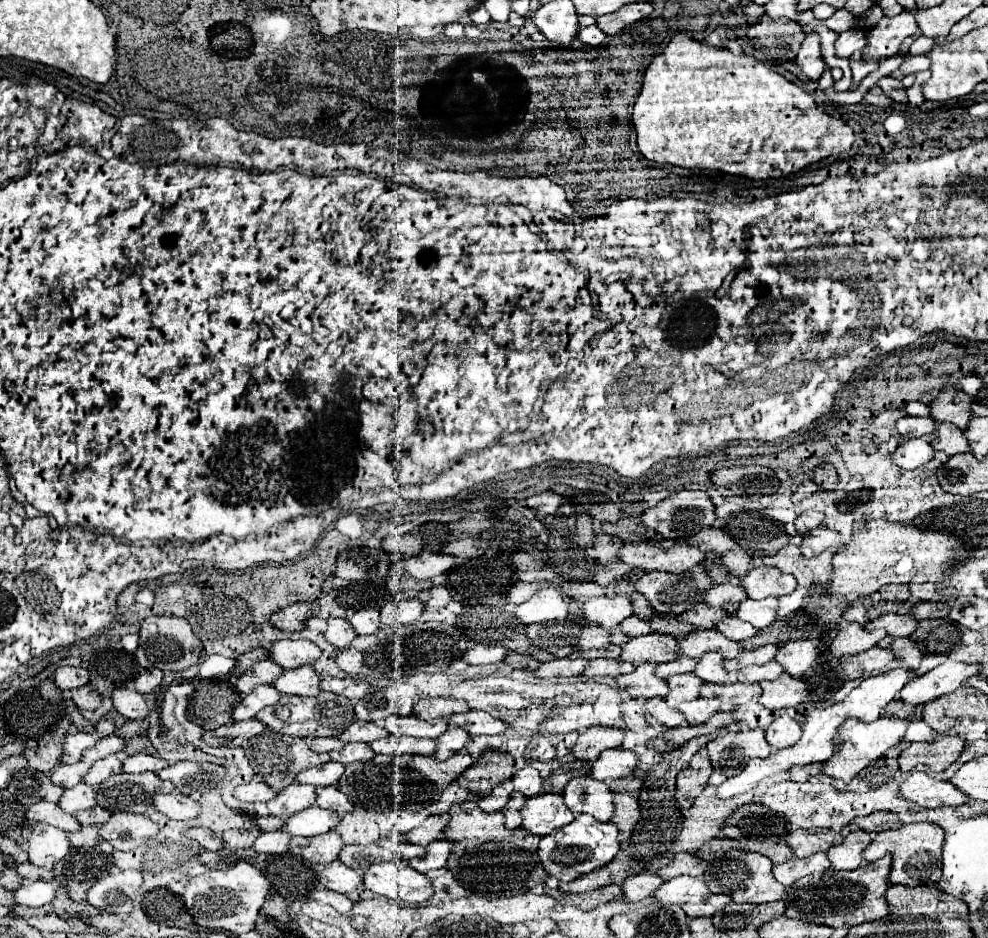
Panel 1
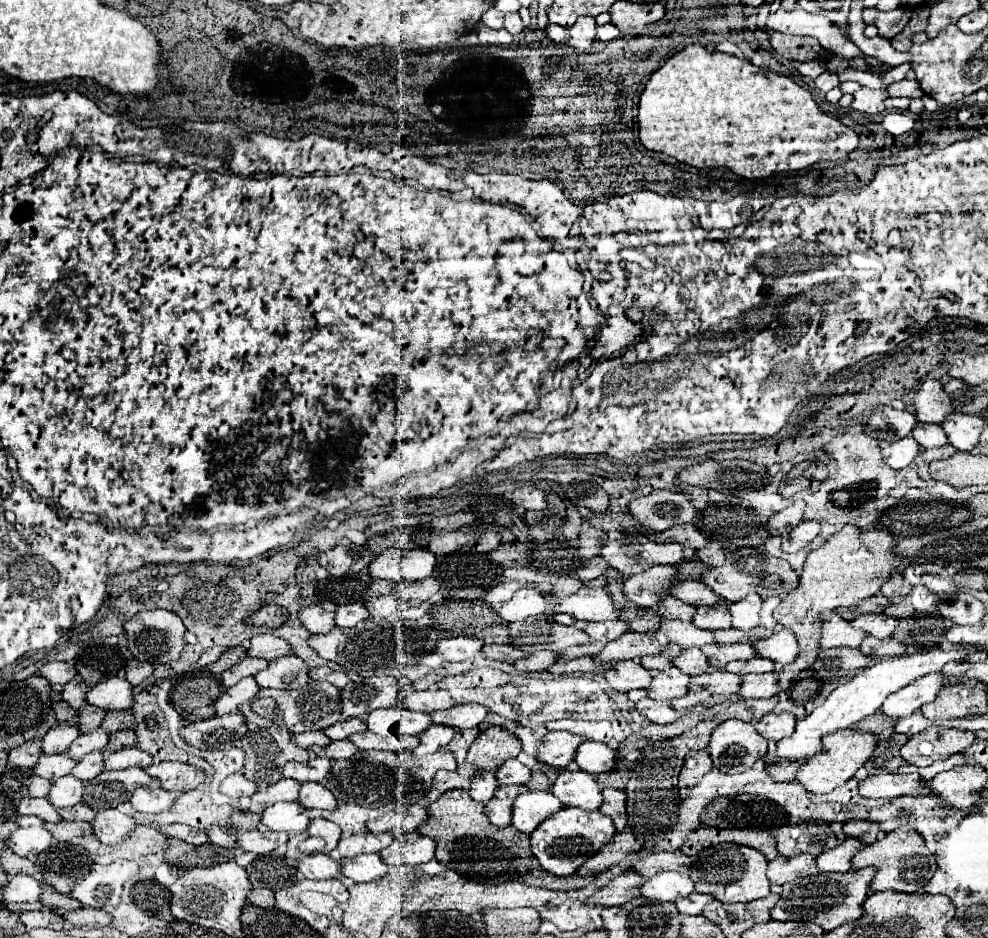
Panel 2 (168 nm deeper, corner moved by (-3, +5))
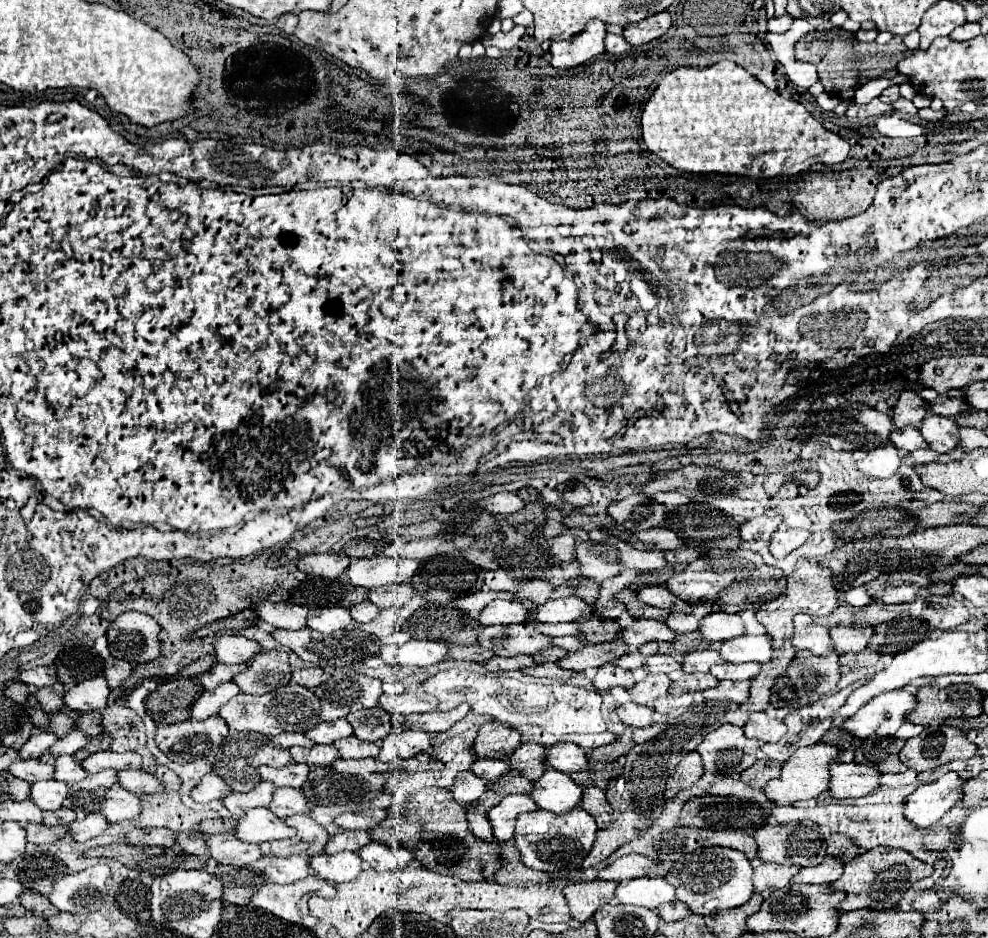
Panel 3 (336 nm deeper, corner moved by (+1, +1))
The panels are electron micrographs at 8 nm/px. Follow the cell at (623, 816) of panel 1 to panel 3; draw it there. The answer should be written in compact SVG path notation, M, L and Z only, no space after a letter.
M587 786L583 788L583 796L581 796L581 806L587 814L591 814L597 822L599 828L607 828L607 818L609 818L609 802L605 800L605 792L597 786Z

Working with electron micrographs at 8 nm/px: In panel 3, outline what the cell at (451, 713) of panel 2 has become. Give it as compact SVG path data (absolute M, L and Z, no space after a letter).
M459 704L457 708L449 712L427 712L427 714L411 714L403 718L403 726L411 730L423 730L427 734L439 734L447 728L451 728L455 722L467 716L471 708L467 704Z

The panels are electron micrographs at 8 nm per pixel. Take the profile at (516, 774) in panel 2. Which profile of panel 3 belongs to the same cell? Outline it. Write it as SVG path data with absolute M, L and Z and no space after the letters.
M477 758L473 760L471 768L469 768L473 774L477 774L479 778L487 780L487 782L493 782L493 780L499 780L503 776L507 768L507 762L505 760L495 760L495 758Z

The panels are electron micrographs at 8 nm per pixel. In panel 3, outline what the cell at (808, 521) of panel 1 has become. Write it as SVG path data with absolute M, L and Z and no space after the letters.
M769 516L751 518L751 520L747 520L745 524L741 524L739 536L741 536L741 540L745 540L745 542L749 542L749 540L759 540L759 538L769 540L771 534L777 530L779 522L781 522L779 516L775 516L775 518L769 518Z

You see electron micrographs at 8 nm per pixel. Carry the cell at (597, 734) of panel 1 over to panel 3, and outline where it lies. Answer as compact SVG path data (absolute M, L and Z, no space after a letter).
M535 742L519 744L507 762L509 762L509 768L515 770L517 774L521 774L529 780L535 780L547 768L545 766L545 746L535 744Z

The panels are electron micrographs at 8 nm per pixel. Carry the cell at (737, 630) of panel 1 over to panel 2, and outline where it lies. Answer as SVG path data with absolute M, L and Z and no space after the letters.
M697 608L693 624L703 630L729 630L729 612L723 608Z

